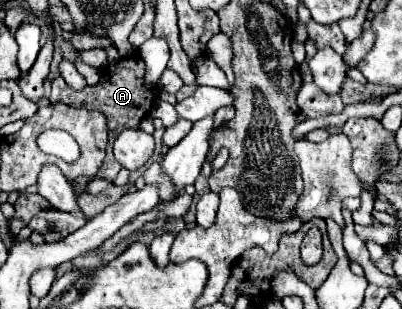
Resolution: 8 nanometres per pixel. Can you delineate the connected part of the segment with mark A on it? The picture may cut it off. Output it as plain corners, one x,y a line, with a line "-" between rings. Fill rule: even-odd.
128,55
128,57
122,57
116,65
108,65
106,69
102,69
100,81
94,87
86,87
84,91
72,91
62,77
52,79
50,101
52,103
62,101
62,103
76,108
84,106
87,109
96,109
96,111
106,115
106,119
108,119
108,151
106,151
106,159
104,159
104,165
102,165
102,173
98,173
98,177
104,177
104,179
112,181
120,171
120,163
112,155
114,139
124,129
138,129
140,119
146,113
150,113
150,109
154,105
156,93
158,91
146,91
144,89
144,61
138,55

